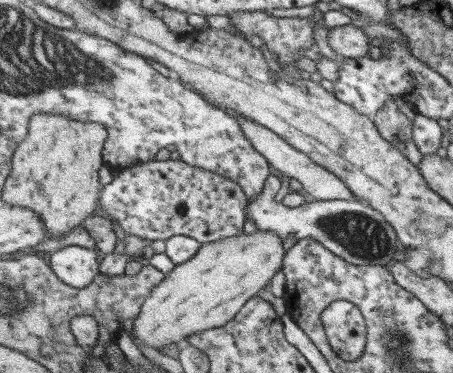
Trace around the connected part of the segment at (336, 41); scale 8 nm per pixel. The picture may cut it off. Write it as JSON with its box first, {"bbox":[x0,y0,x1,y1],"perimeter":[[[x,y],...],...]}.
{"bbox":[327,24,377,62],"perimeter":[[[352,24],[328,29],[327,39],[331,49],[350,62],[367,57],[369,45],[377,45],[375,40],[365,35],[365,31]]]}

